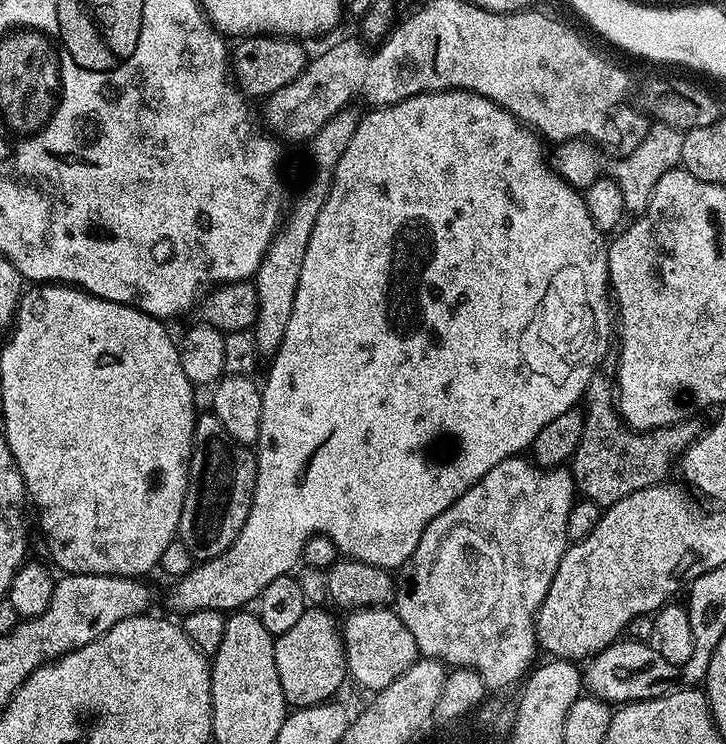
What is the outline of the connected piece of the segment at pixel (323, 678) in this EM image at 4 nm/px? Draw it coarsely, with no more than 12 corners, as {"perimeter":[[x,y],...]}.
{"perimeter":[[320,606],[274,640],[284,701],[331,701],[349,679],[341,625]]}

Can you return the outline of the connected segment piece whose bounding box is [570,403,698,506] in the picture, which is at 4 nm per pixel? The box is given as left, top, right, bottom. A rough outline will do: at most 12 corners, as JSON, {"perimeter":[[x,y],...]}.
{"perimeter":[[586,408],[570,471],[601,506],[667,481],[695,423],[633,430]]}

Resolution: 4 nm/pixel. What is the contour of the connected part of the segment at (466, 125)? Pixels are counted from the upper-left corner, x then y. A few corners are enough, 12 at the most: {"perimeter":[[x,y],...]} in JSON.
{"perimeter":[[490,98],[373,107],[263,381],[228,614],[399,570],[577,407],[605,233]]}

